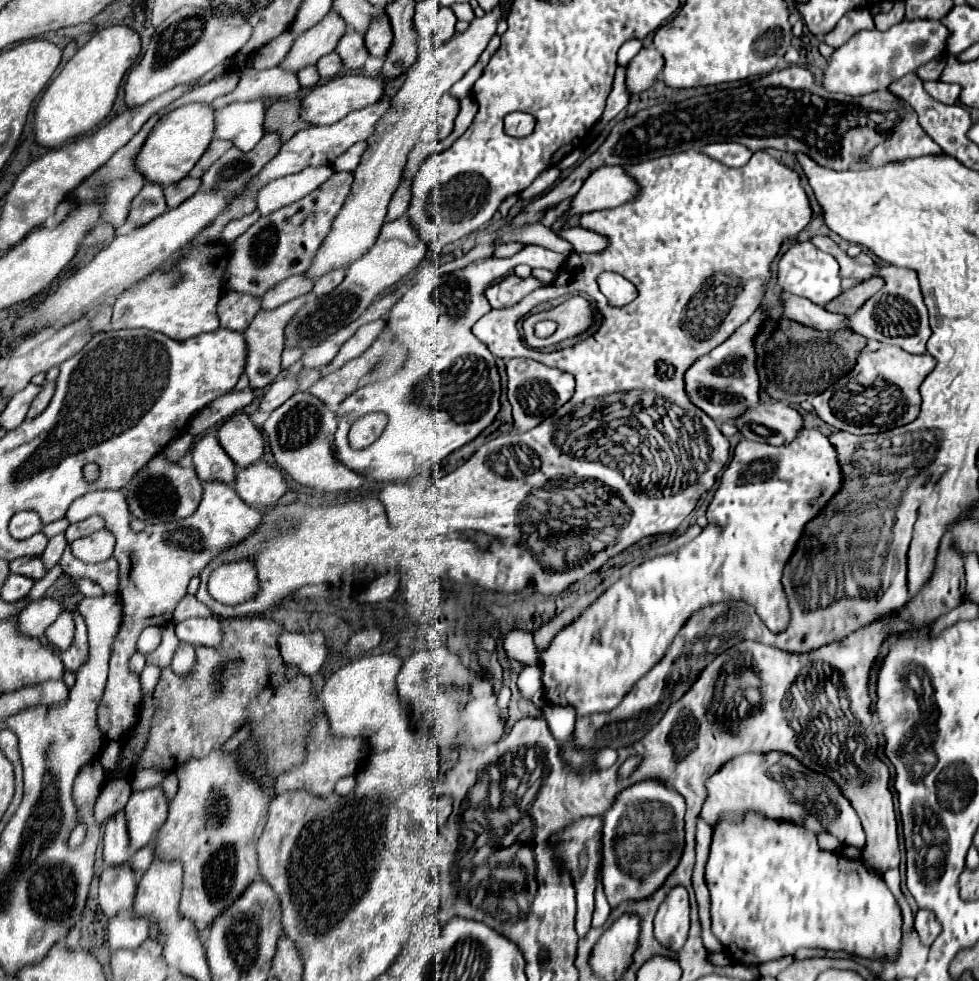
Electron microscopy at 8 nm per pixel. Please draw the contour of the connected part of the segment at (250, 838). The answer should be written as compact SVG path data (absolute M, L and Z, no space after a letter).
M214 750L212 756L190 760L176 770L178 792L170 800L166 824L156 834L154 858L182 862L184 890L180 914L196 924L200 936L230 908L258 876L256 842L268 816L268 796L244 776L232 754Z

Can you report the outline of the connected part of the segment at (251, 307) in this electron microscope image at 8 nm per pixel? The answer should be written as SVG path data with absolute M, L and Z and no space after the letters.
M222 292L220 304L218 304L220 326L236 332L244 332L248 324L254 320L258 310L260 310L260 300L246 294Z

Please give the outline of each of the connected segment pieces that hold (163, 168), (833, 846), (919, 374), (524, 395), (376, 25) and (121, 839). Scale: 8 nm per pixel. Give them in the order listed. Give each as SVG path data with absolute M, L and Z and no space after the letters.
M192 102L166 112L152 128L148 140L138 152L136 160L138 170L146 174L146 180L156 182L160 186L168 186L186 178L188 172L194 168L194 164L200 160L200 156L206 152L208 144L212 142L214 128L216 128L214 108L208 104Z
M824 830L824 832L820 832L817 837L822 850L832 850L832 852L836 852L836 850L840 848L838 840L830 833L826 832L826 830Z
M882 346L876 352L862 350L856 366L812 400L816 414L830 426L850 434L878 434L912 422L920 408L920 384L934 370L936 360L928 354L908 354L898 346Z
M510 358L506 362L508 370L508 400L512 404L514 426L520 432L528 432L542 420L552 416L560 406L564 406L574 394L574 376L556 368L548 368L536 360Z
M378 14L364 32L366 48L372 56L384 56L392 44L392 28L386 14Z
M118 812L104 824L104 866L122 866L128 858L126 818L124 812Z

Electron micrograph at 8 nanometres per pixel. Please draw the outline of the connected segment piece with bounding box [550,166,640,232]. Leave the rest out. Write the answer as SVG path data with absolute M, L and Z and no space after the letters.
M606 166L598 168L594 174L588 176L584 186L572 198L570 208L558 218L550 230L560 232L572 216L582 216L590 210L604 210L604 208L618 208L622 204L632 202L638 198L640 184L628 176L624 166Z

